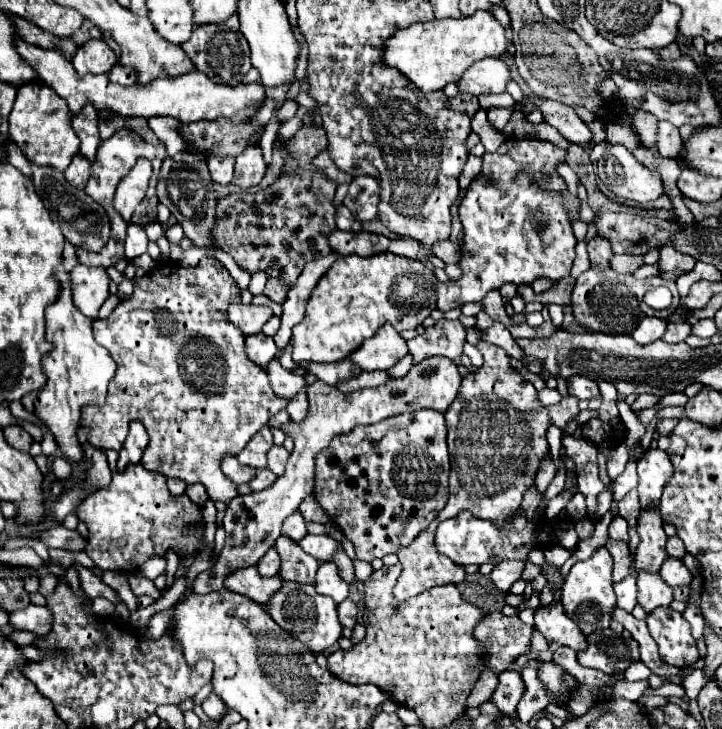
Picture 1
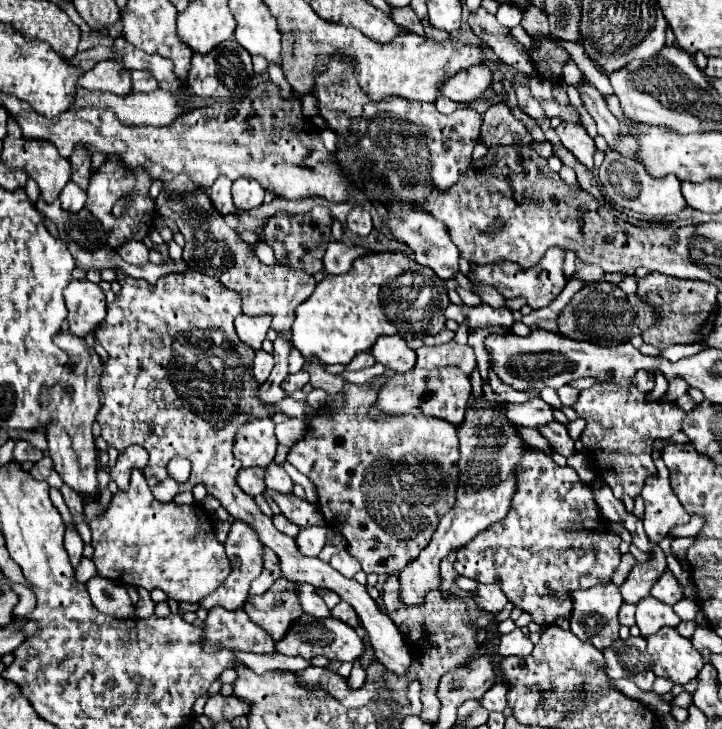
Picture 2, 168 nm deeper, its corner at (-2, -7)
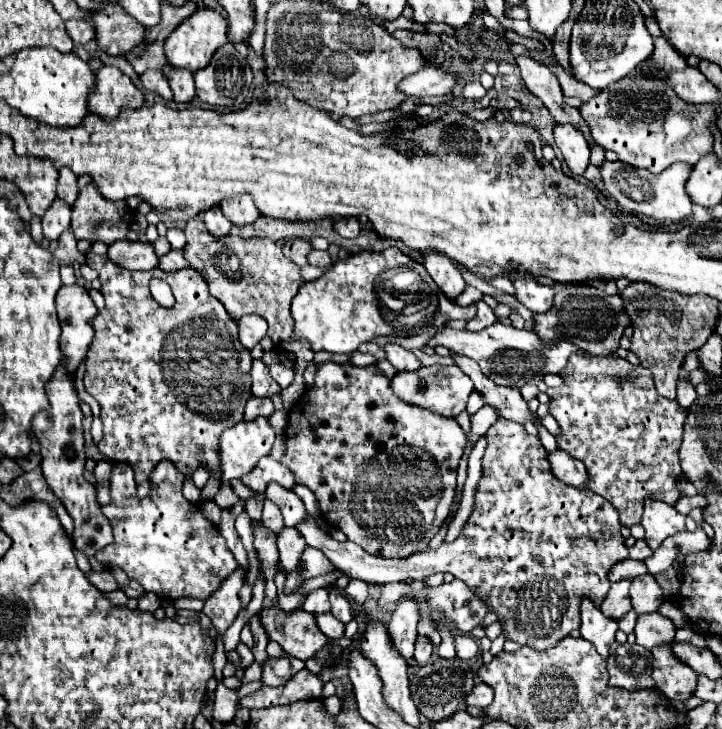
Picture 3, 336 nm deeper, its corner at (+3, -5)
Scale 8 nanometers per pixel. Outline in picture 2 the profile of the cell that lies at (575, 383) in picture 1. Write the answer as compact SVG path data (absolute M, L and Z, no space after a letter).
M637 372L633 384L629 388L621 388L613 380L603 380L583 390L579 400L573 404L573 410L579 418L587 422L581 442L583 448L591 454L591 462L597 470L597 476L611 486L613 494L623 500L623 496L631 496L633 500L641 494L641 488L649 476L653 476L653 442L659 438L671 438L681 430L685 412L675 408L673 402L647 400L647 394L655 386L655 376L649 372Z

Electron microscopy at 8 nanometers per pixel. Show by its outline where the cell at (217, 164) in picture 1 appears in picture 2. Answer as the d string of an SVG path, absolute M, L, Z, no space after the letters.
M219 176L207 194L211 198L211 204L217 208L217 212L221 212L221 216L237 212L237 208L233 206L233 200L231 200L231 180L229 178Z

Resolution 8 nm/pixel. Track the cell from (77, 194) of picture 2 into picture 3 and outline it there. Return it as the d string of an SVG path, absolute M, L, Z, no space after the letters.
M56 198L42 218L44 236L50 240L60 238L60 234L70 226L70 216L72 216L72 206L66 204L62 198Z

